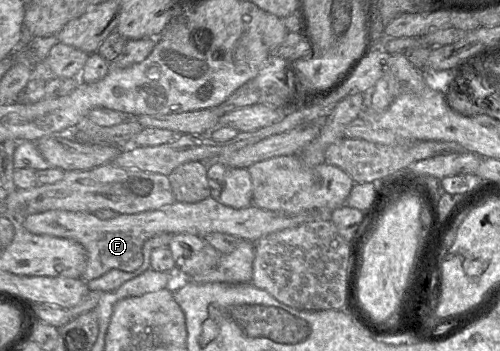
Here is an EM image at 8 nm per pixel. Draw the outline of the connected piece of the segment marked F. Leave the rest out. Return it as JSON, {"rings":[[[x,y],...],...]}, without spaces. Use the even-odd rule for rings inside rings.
{"rings":[[[210,196],[197,203],[176,201],[157,210],[120,214],[108,220],[100,220],[93,213],[49,210],[27,216],[22,224],[30,233],[71,239],[81,244],[87,256],[86,268],[81,279],[88,282],[113,269],[124,272],[137,270],[143,263],[144,242],[159,233],[186,233],[204,237],[209,233],[219,232],[257,242],[272,232],[297,227],[305,222],[331,220],[332,211],[329,208],[313,208],[292,214],[259,208],[254,204],[234,209]]]}

